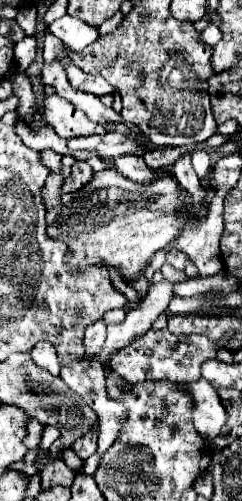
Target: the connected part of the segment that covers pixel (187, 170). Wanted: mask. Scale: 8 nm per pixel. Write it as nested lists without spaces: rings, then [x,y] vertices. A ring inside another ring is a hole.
[[[182,156],[174,162],[172,166],[172,174],[178,180],[178,184],[192,196],[192,214],[194,216],[206,216],[208,208],[202,206],[202,198],[204,198],[204,188],[200,186],[200,178],[196,176],[192,164],[190,164],[190,156]]]

